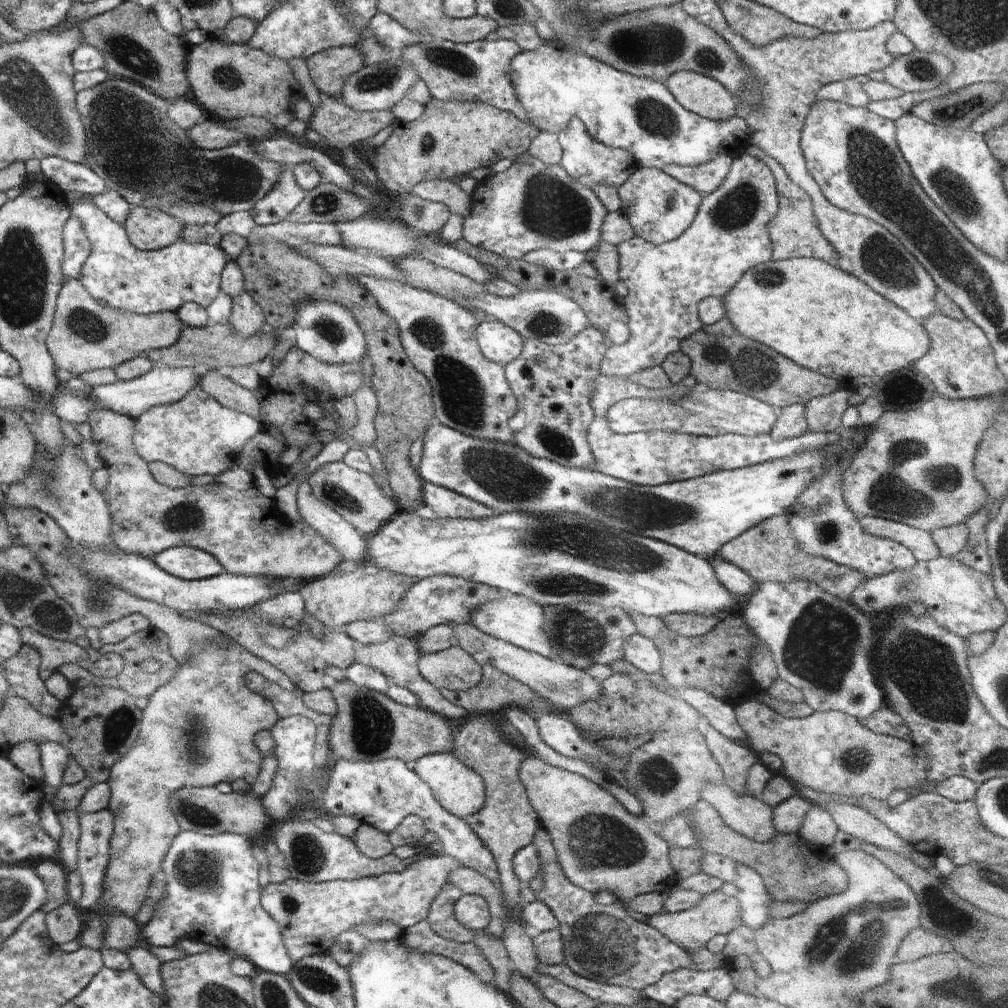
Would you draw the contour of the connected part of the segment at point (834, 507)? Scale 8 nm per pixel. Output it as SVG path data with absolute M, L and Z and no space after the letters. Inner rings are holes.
M840 465L830 466L820 478L816 478L800 494L797 502L784 513L788 516L788 524L792 528L800 550L812 556L828 558L852 570L858 570L866 578L882 576L888 572L896 572L896 570L910 570L917 562L914 555L900 542L870 536L862 528L860 521L844 500Z

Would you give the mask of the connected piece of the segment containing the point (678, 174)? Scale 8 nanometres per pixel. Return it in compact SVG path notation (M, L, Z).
M733 154L718 156L700 166L676 166L666 164L663 171L678 180L680 184L689 186L698 194L707 195L714 192L728 176L732 164Z

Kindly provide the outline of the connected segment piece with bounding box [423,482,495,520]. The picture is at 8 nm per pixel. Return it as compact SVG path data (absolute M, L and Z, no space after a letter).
M423 482L423 500L440 518L476 520L495 516L484 504L430 482Z

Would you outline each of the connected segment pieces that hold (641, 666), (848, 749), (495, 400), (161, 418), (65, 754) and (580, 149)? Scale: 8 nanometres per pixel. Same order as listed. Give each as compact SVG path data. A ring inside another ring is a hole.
M636 632L622 645L623 659L630 662L634 668L645 674L659 673L661 669L661 656L656 644Z
M748 698L733 706L740 730L744 731L743 742L757 755L770 753L782 760L784 775L806 794L818 793L854 798L876 798L886 801L894 790L907 793L908 798L922 792L934 793L935 782L928 782L928 756L915 745L913 740L902 740L890 735L881 735L866 728L855 716L838 711L813 711L806 717L785 717L756 698Z
M358 274L350 278L356 280L356 284L360 284L362 288L366 288L366 292L376 298L380 310L396 322L398 336L400 336L406 356L410 357L414 368L422 372L431 384L435 415L440 425L453 428L474 438L480 438L480 440L516 445L508 420L514 414L518 414L518 400L514 398L510 390L504 365L492 362L482 354L476 338L478 320L455 302L440 295L416 289L412 285L405 285L398 280L384 280L372 274Z
M194 386L192 390L188 390L184 394L182 400L151 408L138 418L134 427L133 440L138 456L142 456L149 463L168 464L178 472L190 477L200 476L200 474L216 476L238 465L246 442L252 440L261 430L261 423L258 419L218 404L218 401L214 400L207 392Z
M44 742L39 744L40 760L42 762L43 782L50 786L60 786L62 776L70 758L70 752L67 747L54 742Z
M576 117L570 120L564 130L557 133L557 138L563 150L560 165L570 176L574 176L578 182L591 189L595 184L609 184L618 188L640 167L636 158L628 150L606 146L594 140L583 126L583 122Z

